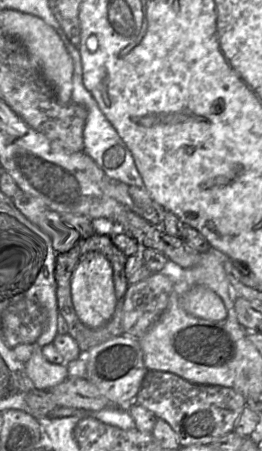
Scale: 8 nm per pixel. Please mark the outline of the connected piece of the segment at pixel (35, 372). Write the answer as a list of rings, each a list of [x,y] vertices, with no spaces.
[[[34,345],[30,359],[25,363],[30,386],[37,390],[48,391],[68,378],[66,364],[52,364],[43,356],[41,347]]]

